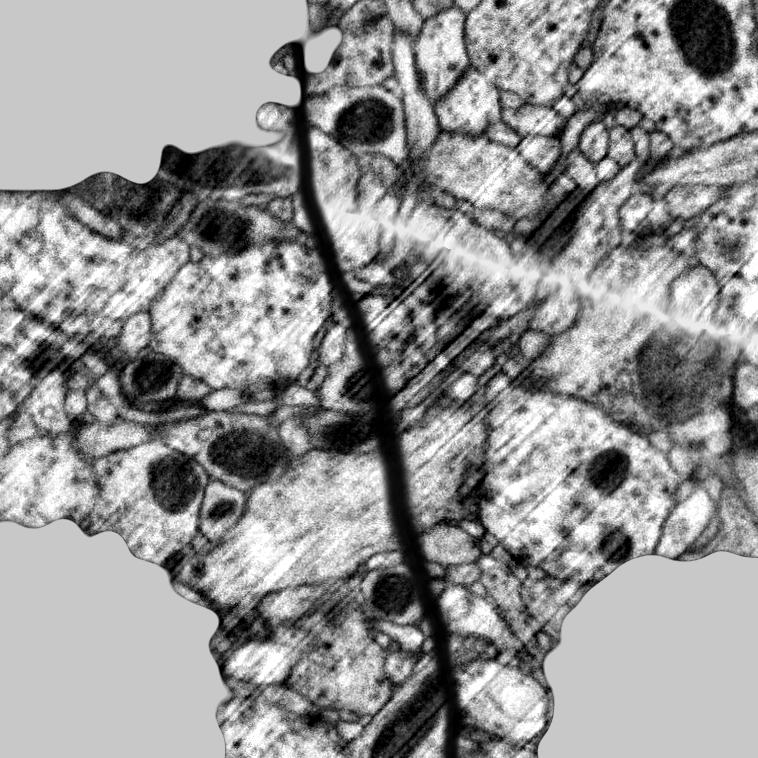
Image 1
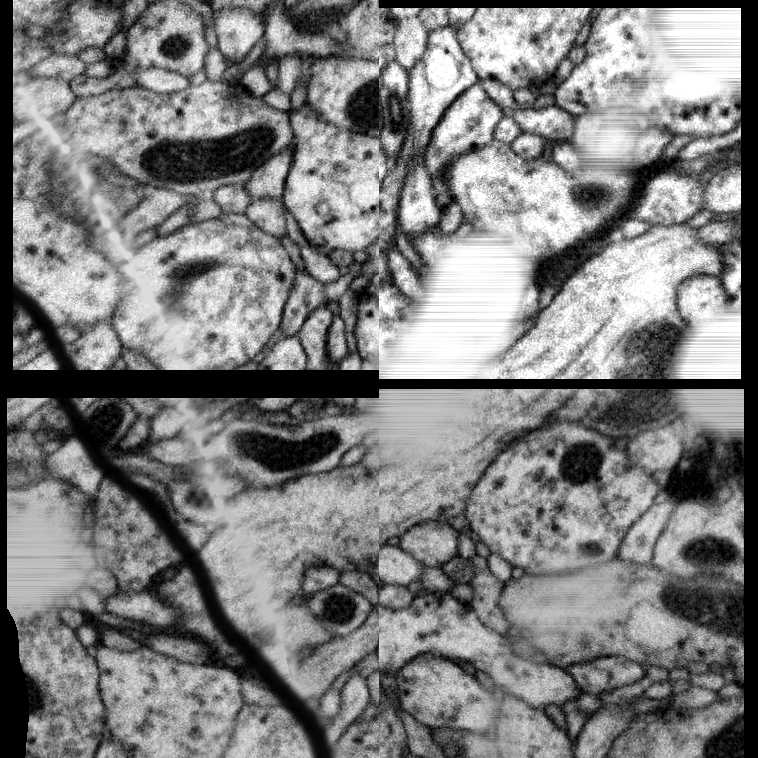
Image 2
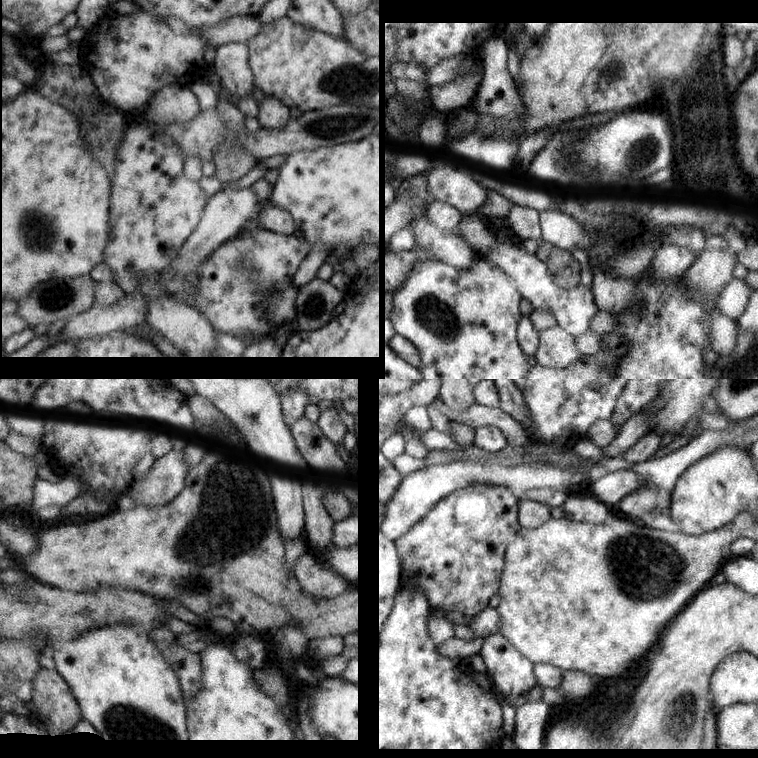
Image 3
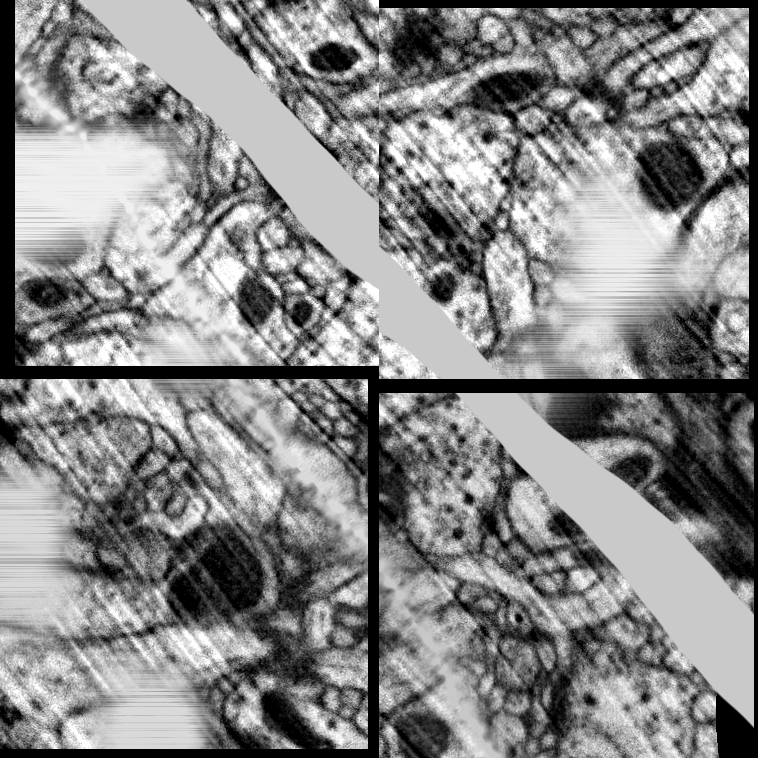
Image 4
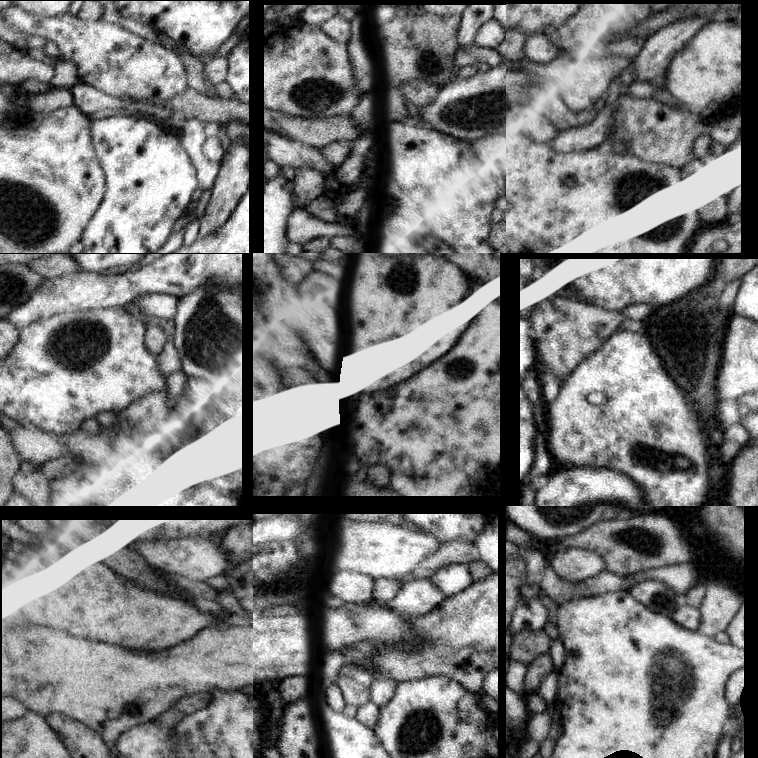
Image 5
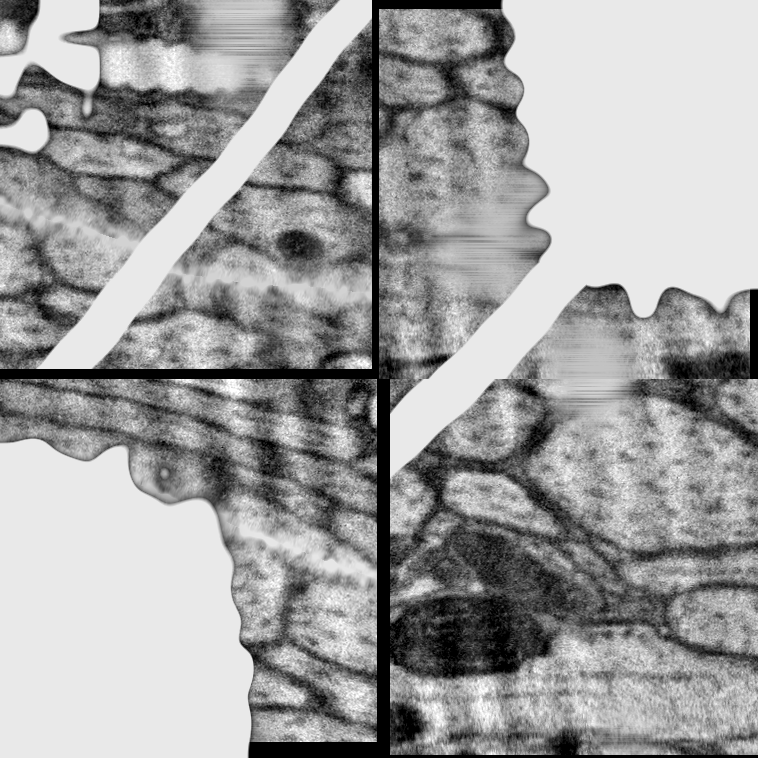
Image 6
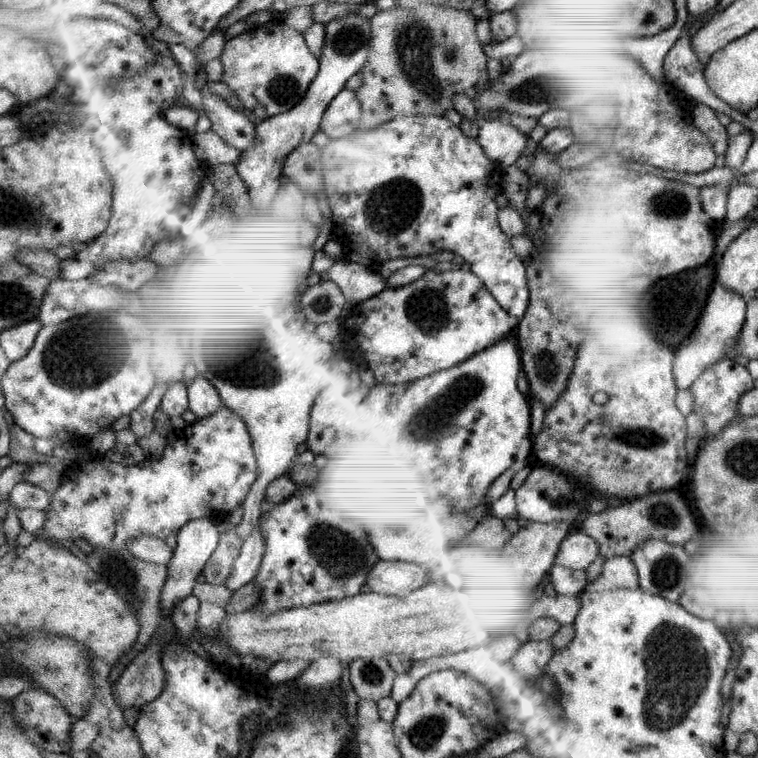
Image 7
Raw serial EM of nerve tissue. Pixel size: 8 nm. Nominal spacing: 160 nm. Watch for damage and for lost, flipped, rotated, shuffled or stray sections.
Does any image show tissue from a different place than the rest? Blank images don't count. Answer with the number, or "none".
6

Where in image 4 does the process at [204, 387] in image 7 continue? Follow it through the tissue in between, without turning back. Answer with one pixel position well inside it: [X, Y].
[243, 467]

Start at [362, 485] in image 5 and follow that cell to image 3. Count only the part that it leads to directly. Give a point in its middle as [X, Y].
[313, 443]

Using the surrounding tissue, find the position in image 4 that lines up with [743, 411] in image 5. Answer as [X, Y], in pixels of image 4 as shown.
[723, 374]

